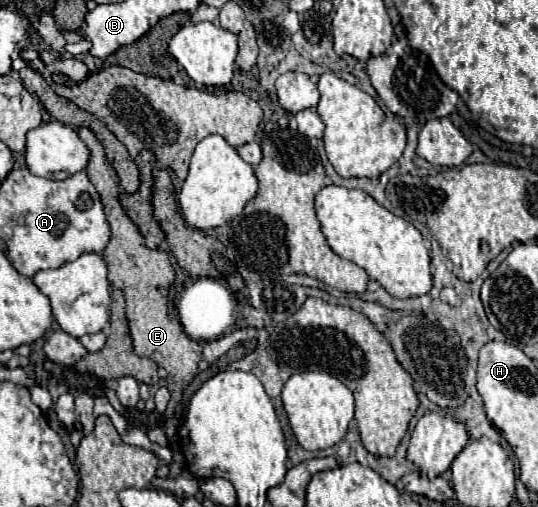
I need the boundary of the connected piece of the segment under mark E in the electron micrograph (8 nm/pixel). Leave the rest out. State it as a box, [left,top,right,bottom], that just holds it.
[79,128,202,443]

